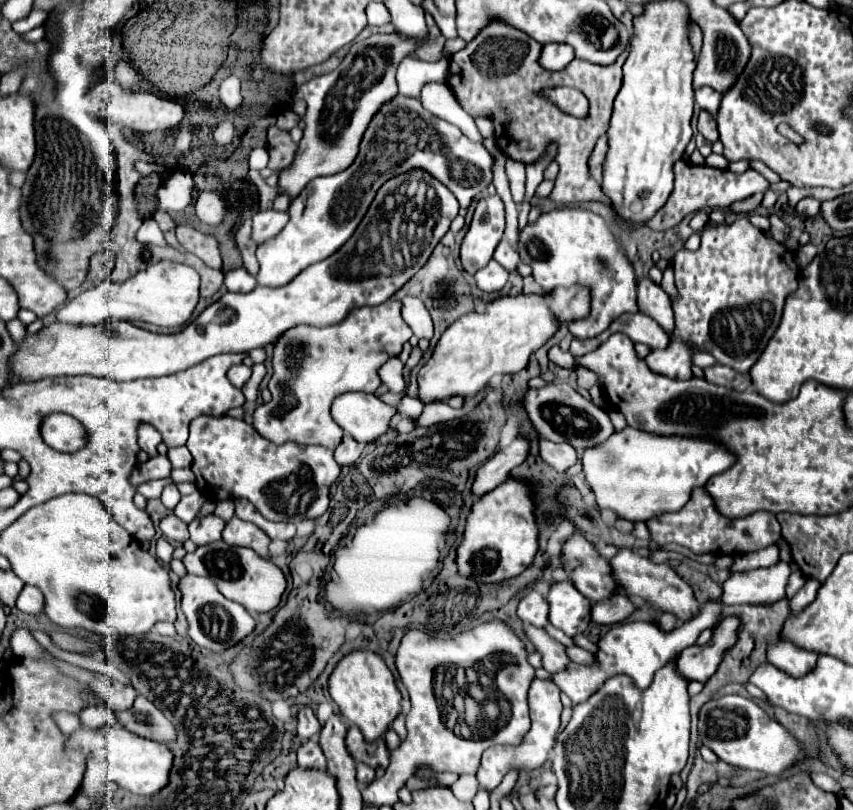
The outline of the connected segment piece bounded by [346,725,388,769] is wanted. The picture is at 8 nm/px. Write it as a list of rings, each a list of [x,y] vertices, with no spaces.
[[[350,725],[346,733],[346,747],[350,755],[354,755],[356,763],[366,763],[370,767],[388,767],[388,749],[384,745],[384,739],[378,739],[374,743],[366,743],[358,727]]]

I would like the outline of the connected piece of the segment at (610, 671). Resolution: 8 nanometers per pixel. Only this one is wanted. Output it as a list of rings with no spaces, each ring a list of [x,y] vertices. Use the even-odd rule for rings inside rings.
[[[706,603],[706,605],[702,605],[702,611],[692,621],[682,623],[680,627],[676,627],[674,631],[670,631],[666,635],[662,631],[658,631],[656,625],[646,623],[646,621],[616,625],[608,633],[598,637],[598,641],[596,641],[598,651],[594,653],[594,663],[590,663],[590,665],[570,663],[570,665],[566,665],[564,671],[554,673],[552,681],[558,685],[558,689],[562,693],[566,693],[570,697],[570,701],[574,705],[586,701],[590,695],[594,695],[598,691],[598,687],[602,687],[602,683],[606,683],[606,679],[610,679],[614,675],[630,677],[634,681],[634,685],[644,691],[652,683],[654,673],[660,667],[664,667],[666,663],[670,663],[674,657],[678,657],[682,653],[682,649],[694,645],[698,641],[700,633],[704,629],[710,629],[716,623],[718,615],[720,615],[720,605]]]

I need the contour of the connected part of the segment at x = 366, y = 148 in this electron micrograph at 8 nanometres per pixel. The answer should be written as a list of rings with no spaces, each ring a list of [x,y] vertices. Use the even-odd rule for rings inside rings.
[[[398,93],[396,99],[384,103],[370,121],[352,167],[330,177],[312,179],[292,200],[286,227],[257,248],[258,285],[286,285],[308,265],[336,253],[356,231],[376,191],[394,175],[420,167],[444,183],[456,195],[462,209],[468,209],[470,201],[492,183],[492,165],[494,157],[482,143],[470,141],[458,127],[434,117],[420,99]]]

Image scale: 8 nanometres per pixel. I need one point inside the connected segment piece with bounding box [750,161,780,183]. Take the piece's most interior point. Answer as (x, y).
(773, 177)

